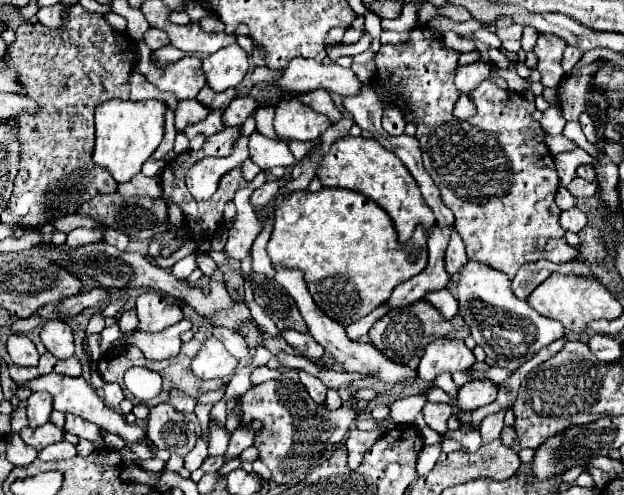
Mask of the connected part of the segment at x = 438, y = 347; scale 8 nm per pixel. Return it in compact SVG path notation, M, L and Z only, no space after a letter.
M438 339L430 343L418 365L418 377L432 383L440 373L466 371L474 365L474 353L464 345L462 339Z

